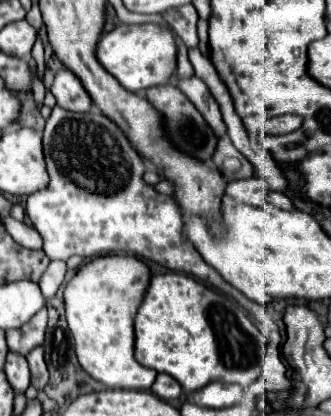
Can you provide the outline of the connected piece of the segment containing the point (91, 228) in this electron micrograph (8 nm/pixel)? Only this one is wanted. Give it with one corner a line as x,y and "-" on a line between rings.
54,106
50,118
46,120
42,144
44,144
44,160
46,160
46,170
50,174
50,184
44,190
28,196
26,214
32,222
32,226
44,238
44,252
52,260
68,260
70,256
76,256
76,254
86,256
86,258
98,258
98,256
106,256
106,254
136,254
140,258
152,260
170,270
186,272
186,274
192,274
192,276
212,284
214,288
232,296
242,308
252,312
262,330
274,328
272,320
266,318
264,306
256,304
254,300
248,300
242,292
238,292
232,284
228,284
188,244
188,240
182,234
184,214
182,214
176,198
160,194
154,190
154,186
144,182
144,178
142,178
146,172
144,158
132,148
130,140
110,118
106,118
104,114
94,114
94,112
76,114
76,112
68,112
60,106

